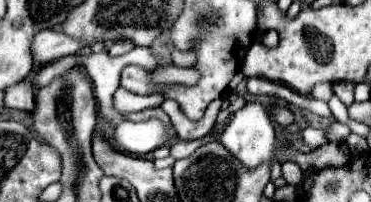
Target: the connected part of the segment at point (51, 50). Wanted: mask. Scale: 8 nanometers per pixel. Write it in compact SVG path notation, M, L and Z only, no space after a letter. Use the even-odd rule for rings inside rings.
M41 31L33 37L33 61L35 63L51 63L57 61L65 55L73 55L79 53L85 45L79 39L73 39L65 33L57 33L57 31Z

